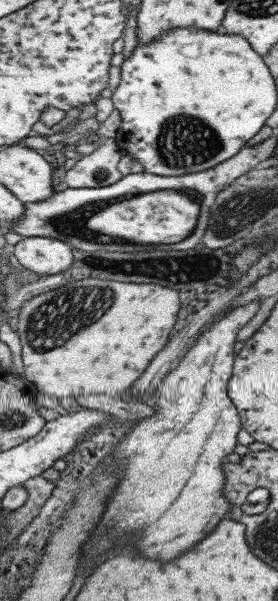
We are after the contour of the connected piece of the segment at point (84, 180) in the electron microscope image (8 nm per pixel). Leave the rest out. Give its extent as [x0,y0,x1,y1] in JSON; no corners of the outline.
[65,138,122,189]

